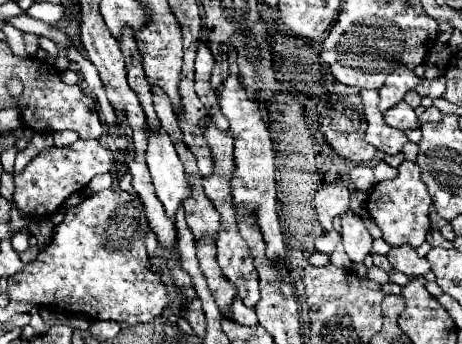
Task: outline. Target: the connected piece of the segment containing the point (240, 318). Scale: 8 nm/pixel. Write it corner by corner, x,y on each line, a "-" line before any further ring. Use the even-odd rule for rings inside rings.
236,296
234,302
232,302
232,308
230,308
230,318
238,324
244,324
244,326
256,326
258,320
256,320
256,312
248,306
242,304
242,300

